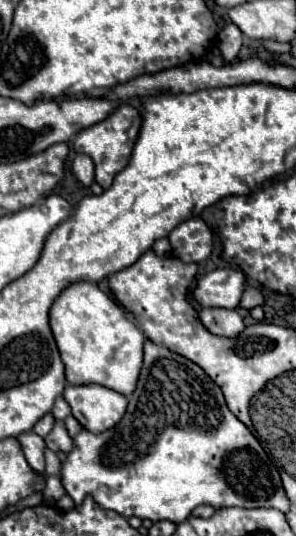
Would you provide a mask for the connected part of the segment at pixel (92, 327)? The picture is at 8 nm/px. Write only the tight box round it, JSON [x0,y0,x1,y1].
[50,281,144,397]

